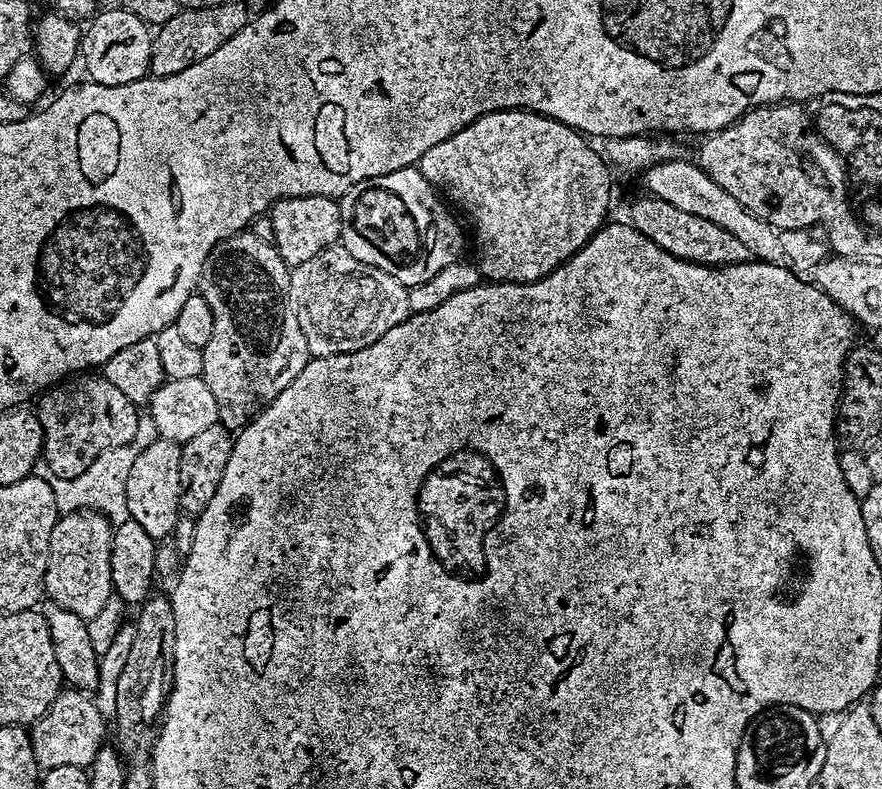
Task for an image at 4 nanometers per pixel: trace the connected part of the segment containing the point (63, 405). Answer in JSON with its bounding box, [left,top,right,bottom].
[34,374,137,481]

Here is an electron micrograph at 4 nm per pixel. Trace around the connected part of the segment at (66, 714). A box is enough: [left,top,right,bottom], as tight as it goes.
[30,690,105,770]

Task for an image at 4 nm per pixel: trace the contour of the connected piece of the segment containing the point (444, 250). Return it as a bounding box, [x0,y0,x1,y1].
[376,167,466,288]

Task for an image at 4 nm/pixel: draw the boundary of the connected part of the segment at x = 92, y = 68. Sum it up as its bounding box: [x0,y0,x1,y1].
[78,6,150,86]

